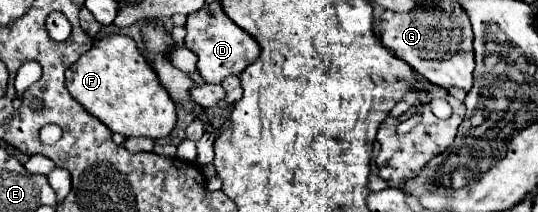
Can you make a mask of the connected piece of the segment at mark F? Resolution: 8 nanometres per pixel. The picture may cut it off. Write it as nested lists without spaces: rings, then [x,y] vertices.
[[[108,35],[100,41],[94,41],[92,49],[84,53],[72,67],[66,71],[66,89],[68,93],[94,117],[98,117],[110,131],[120,133],[124,137],[166,137],[176,125],[176,105],[170,95],[164,93],[164,87],[158,83],[158,75],[150,67],[150,63],[138,51],[134,39],[126,35]]]

